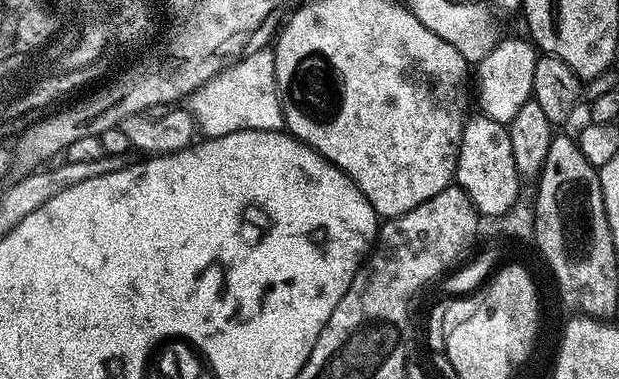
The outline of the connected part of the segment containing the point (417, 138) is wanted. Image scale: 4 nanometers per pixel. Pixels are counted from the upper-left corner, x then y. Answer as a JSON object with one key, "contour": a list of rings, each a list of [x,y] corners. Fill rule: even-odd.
{"contour":[[[281,32],[276,36],[276,43],[273,45],[275,56],[275,76],[278,83],[279,97],[282,100],[282,110],[285,116],[285,127],[289,135],[301,140],[303,144],[314,148],[325,160],[331,160],[341,172],[354,179],[354,185],[368,198],[368,202],[374,207],[374,211],[382,218],[397,218],[408,210],[420,206],[420,202],[428,202],[440,190],[451,187],[456,176],[458,167],[458,147],[462,141],[462,126],[464,115],[462,107],[466,104],[466,82],[468,72],[438,72],[438,70],[408,70],[408,54],[392,54],[390,60],[382,62],[384,68],[376,72],[292,72],[296,60],[302,56],[296,46],[298,38],[296,32]]]}

